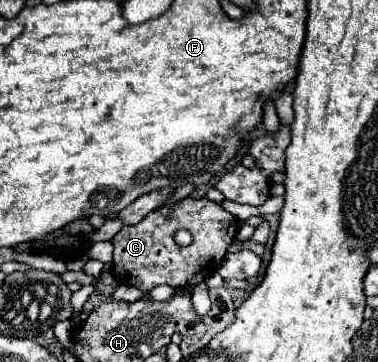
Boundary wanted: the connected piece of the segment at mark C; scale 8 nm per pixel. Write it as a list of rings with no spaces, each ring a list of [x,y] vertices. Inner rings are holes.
[[[186,197],[182,201],[162,205],[160,209],[148,213],[136,225],[124,225],[116,237],[112,239],[114,245],[114,259],[112,259],[112,273],[118,283],[126,283],[138,287],[144,297],[150,297],[150,291],[156,285],[170,285],[174,289],[190,289],[220,267],[226,257],[228,247],[234,243],[238,229],[238,219],[224,211],[218,203],[202,197]],[[186,229],[192,233],[192,243],[188,247],[180,247],[174,241],[176,231]]]

